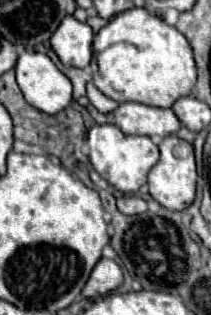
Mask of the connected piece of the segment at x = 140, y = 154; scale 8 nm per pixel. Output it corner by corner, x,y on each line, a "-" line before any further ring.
94,125
88,131
88,145
90,145
90,163
92,167
104,177
112,187
122,193
136,193
148,177
148,171
158,163
158,147
150,141
150,137
142,135
126,135
116,125

